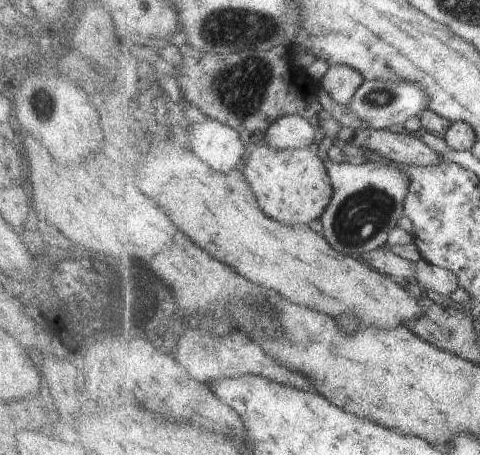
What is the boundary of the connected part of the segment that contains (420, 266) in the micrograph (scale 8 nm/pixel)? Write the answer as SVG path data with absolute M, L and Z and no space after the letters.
M422 258L415 263L414 279L422 291L431 289L446 297L460 288L458 277L452 271L430 264Z

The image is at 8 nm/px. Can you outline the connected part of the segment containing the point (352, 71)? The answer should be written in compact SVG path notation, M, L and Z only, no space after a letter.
M330 65L329 70L321 78L322 89L327 92L327 98L343 109L355 97L355 94L364 86L366 77L355 68L346 65Z

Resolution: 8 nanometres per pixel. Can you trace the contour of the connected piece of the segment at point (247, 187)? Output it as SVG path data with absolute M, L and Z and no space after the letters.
M162 143L161 146L152 148L153 145L145 144L145 151L151 150L151 152L149 156L143 158L139 166L139 170L145 168L149 172L145 174L151 186L147 188L149 190L147 196L151 196L163 210L167 210L171 220L195 244L199 244L199 247L208 254L213 254L213 257L217 256L221 262L239 270L239 274L243 274L245 278L283 294L291 302L317 309L331 317L337 318L341 314L352 312L359 318L360 326L363 328L373 327L373 324L377 327L396 327L406 324L407 321L417 320L423 315L424 310L417 295L412 295L412 292L408 291L408 286L402 282L391 276L379 274L363 259L355 259L337 252L324 236L311 230L308 225L289 225L267 216L259 205L258 196L243 170L235 168L228 173L223 173L203 163L189 147L177 148L177 146Z

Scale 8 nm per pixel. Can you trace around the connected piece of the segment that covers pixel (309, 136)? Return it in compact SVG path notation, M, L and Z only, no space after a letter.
M288 115L277 120L268 131L262 144L278 151L295 151L317 142L321 137L319 124L313 125L300 115Z

